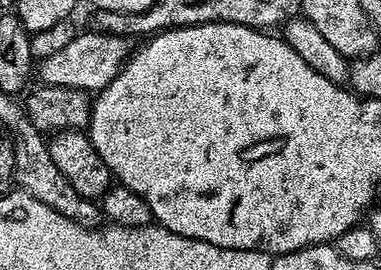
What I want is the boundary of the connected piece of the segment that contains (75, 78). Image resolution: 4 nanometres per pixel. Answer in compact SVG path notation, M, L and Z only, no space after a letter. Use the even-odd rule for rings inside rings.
M98 30L90 31L80 31L61 50L42 57L37 68L38 79L44 84L53 86L82 88L88 94L97 94L105 86L109 86L109 82L117 78L117 74L127 63L133 48L127 45L130 43L126 36L111 36L108 32Z

